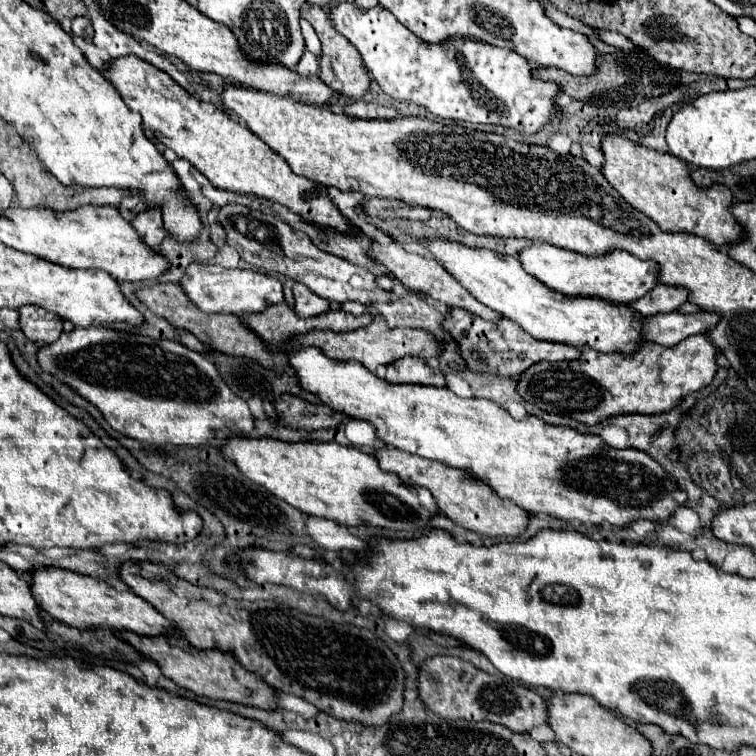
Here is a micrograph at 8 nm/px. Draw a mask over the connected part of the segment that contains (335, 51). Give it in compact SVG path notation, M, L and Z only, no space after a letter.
M305 2L301 6L301 18L305 18L317 32L321 44L323 44L323 52L321 52L321 74L319 78L331 88L335 90L337 94L345 96L345 98L357 98L361 100L367 92L369 92L369 84L371 84L371 76L367 74L363 62L361 62L361 56L357 54L355 46L349 44L341 34L337 34L337 30L333 28L333 24L329 22L327 14L323 12L321 6L313 6L309 2Z

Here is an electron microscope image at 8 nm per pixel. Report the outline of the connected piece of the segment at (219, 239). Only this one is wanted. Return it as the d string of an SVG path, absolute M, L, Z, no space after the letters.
M217 222L217 224L213 224L211 226L211 242L217 246L217 248L223 248L227 242L225 242L225 230L223 230L223 226Z

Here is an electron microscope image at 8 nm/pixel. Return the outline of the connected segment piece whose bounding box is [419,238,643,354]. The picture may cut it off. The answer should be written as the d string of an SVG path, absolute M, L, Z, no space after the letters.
M423 238L419 244L431 254L433 260L461 282L481 304L499 312L501 316L517 322L533 338L561 342L571 346L591 346L599 352L625 352L631 354L643 342L639 336L641 316L625 304L609 304L599 298L571 298L557 294L529 276L517 258L499 254L485 248L471 248L449 238Z

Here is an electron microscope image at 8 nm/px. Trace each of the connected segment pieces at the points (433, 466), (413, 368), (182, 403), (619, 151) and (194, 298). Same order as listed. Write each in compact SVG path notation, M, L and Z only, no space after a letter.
M389 446L375 450L373 456L379 462L381 470L397 474L405 486L427 488L433 494L433 500L437 502L439 512L443 512L449 520L453 520L455 524L467 530L479 532L483 536L519 536L525 530L525 524L527 524L525 510L521 510L509 500L497 498L485 482L477 478L473 480L465 470L449 468L441 462L429 462L425 458L417 458L413 454L407 454Z
M399 358L397 362L391 362L387 366L385 380L393 384L415 382L423 386L445 386L443 372L437 368L431 368L421 358Z
M103 326L75 328L71 334L61 334L57 342L41 346L37 350L37 362L43 372L49 372L55 380L67 384L73 392L91 402L113 430L139 442L201 446L215 436L225 438L231 432L249 434L253 428L253 416L247 402L225 386L207 356L201 356L175 340L153 340L143 334L119 332Z
M607 134L601 140L605 180L623 196L627 204L649 216L665 232L687 232L705 238L715 246L737 242L741 226L733 220L727 206L733 202L731 192L713 184L709 188L697 188L689 176L687 164L669 152L657 152L643 144L635 144L629 138Z
M189 264L183 278L179 280L185 296L203 312L223 312L223 314L241 314L241 312L261 312L269 304L283 302L283 284L267 274L255 270L229 270L223 266L203 266Z

